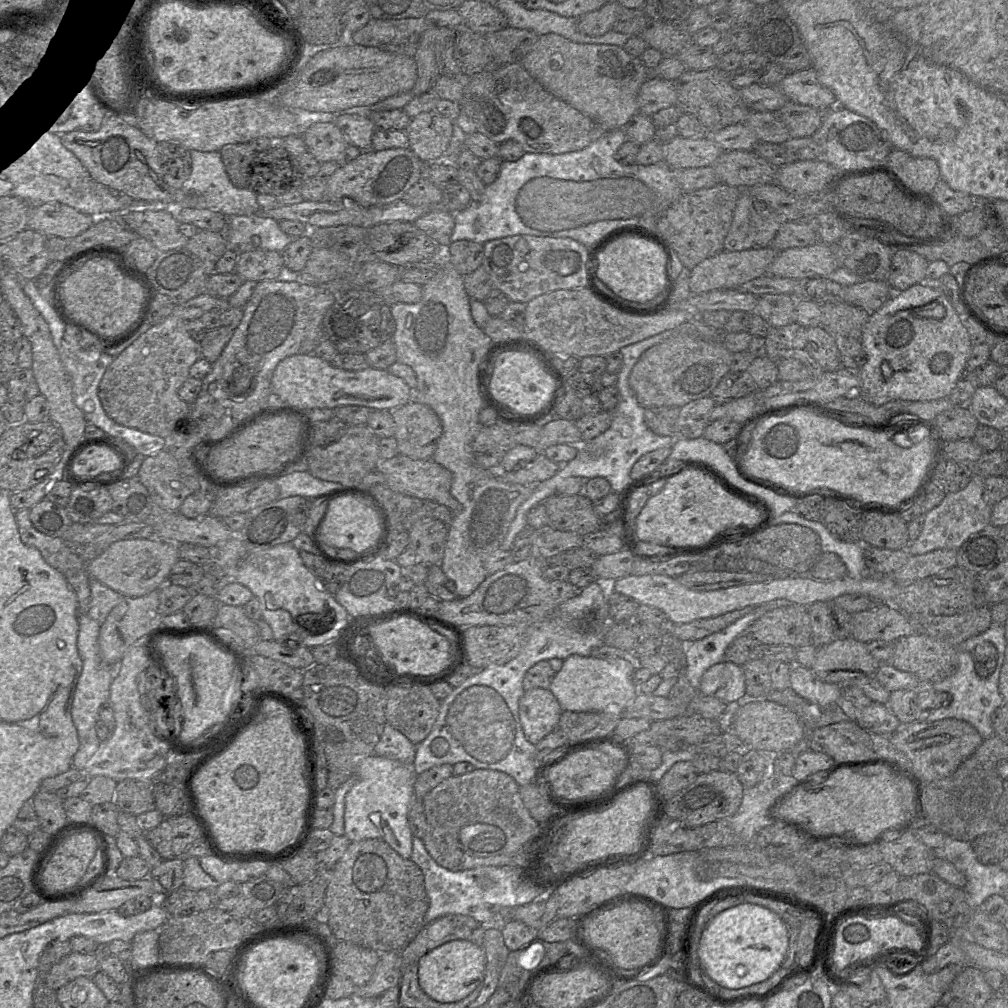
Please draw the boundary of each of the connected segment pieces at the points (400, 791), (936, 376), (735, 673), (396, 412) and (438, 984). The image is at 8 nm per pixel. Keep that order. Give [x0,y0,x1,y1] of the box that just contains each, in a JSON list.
[[344,754,417,858],[857,279,972,406],[699,661,746,703],[393,401,442,459],[418,940,486,1003]]

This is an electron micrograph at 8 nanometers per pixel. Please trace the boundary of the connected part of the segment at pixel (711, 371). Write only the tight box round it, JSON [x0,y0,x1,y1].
[629,332,731,408]

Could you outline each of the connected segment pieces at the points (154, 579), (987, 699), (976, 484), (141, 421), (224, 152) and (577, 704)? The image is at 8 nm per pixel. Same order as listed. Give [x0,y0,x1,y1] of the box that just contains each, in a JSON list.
[[86,538,179,598],[926,624,1006,740],[906,472,992,555],[98,315,201,437],[220,143,256,189],[549,655,638,713]]

